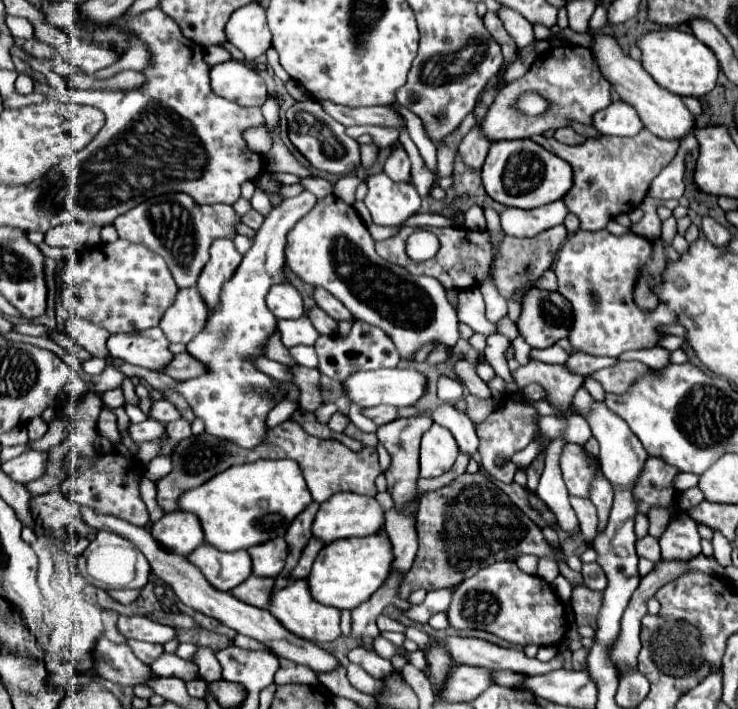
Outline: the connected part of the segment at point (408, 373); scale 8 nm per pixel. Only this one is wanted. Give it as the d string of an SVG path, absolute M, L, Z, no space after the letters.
M399 368L361 370L361 372L353 372L351 376L347 376L347 380L343 380L341 388L343 388L343 394L361 408L369 408L369 406L377 406L377 404L411 406L425 392L425 378L415 370L399 370Z

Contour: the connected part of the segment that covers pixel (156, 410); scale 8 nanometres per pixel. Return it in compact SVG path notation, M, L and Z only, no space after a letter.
M165 398L153 402L153 406L151 406L151 416L153 416L155 420L163 422L163 424L169 424L169 422L175 422L175 420L181 418L179 410L177 410L169 400L165 400Z

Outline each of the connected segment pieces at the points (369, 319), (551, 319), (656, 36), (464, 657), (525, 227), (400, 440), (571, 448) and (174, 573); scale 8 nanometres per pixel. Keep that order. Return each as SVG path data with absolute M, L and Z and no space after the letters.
M327 196L323 200L317 200L315 208L287 232L285 264L305 284L311 284L315 288L325 288L327 292L331 292L337 300L345 304L345 308L349 308L355 320L381 328L393 340L401 360L407 360L407 362L415 360L415 354L419 352L419 348L423 348L431 340L441 340L447 346L455 346L455 342L459 340L457 312L447 302L443 284L439 284L439 280L429 276L413 276L405 268L393 266L391 262L383 260L375 252L375 240L371 238L357 210L345 204L337 196Z
M531 288L521 300L521 316L517 328L531 348L549 348L557 340L567 338L573 312L559 292Z
M667 28L667 30L655 30L645 34L637 46L643 52L643 68L653 76L653 80L667 88L669 92L675 92L679 96L705 96L709 94L719 76L719 60L713 54L709 46L699 42L691 32Z
M447 636L447 650L451 658L459 664L469 666L483 666L491 670L513 670L523 672L527 676L545 674L551 670L563 668L563 656L557 654L549 662L541 662L537 658L527 658L517 648L501 648L481 638L461 638L461 636Z
M555 200L547 206L533 208L533 210L519 210L519 208L505 208L501 214L501 226L505 234L515 238L533 238L539 232L563 224L565 216L569 214L563 200Z
M423 412L421 416L413 418L399 418L389 424L383 424L377 428L377 438L385 446L385 450L391 456L391 466L385 472L387 478L387 492L393 498L395 508L403 508L405 504L411 504L417 494L417 480L419 480L419 440L427 428L431 428L433 418L429 412Z
M565 444L559 458L559 466L569 494L589 498L591 482L597 476L597 464L591 460L585 448L579 444Z
M91 510L83 512L83 522L87 522L89 526L97 528L97 530L107 530L107 532L113 532L117 536L123 536L127 538L129 542L133 542L141 552L143 556L147 558L147 562L151 564L151 570L157 578L161 578L165 584L169 584L175 592L175 596L189 608L193 610L199 610L215 620L219 620L221 624L233 628L237 634L245 634L249 638L255 638L259 642L263 642L271 652L275 652L277 656L281 658L287 658L295 664L303 664L303 666L309 666L313 672L317 674L327 674L327 672L333 672L335 668L341 666L341 662L327 650L319 648L317 644L309 642L309 640L301 640L297 636L293 636L291 632L287 632L279 620L275 620L275 616L271 616L269 610L263 610L263 608L255 608L255 606L249 606L249 604L243 604L241 600L235 600L235 596L231 596L229 592L219 592L215 588L211 588L211 584L207 584L207 580L203 580L203 574L193 566L189 564L187 558L183 556L171 556L171 552L163 552L163 548L159 548L159 544L155 544L155 540L151 538L149 530L143 530L139 526L133 526L133 524L127 524L125 520L119 520L115 516L99 516L99 514L93 514Z

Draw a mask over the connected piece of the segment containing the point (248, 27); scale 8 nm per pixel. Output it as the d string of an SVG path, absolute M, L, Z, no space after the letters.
M247 4L247 8L237 10L225 26L225 36L227 36L227 42L237 46L245 54L247 60L255 60L255 58L263 56L267 52L267 48L271 46L271 34L269 34L269 28L267 28L265 10L259 4Z

